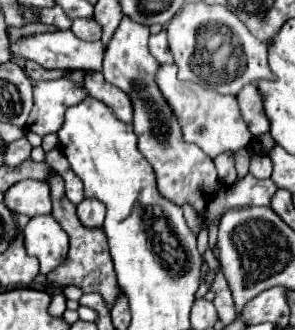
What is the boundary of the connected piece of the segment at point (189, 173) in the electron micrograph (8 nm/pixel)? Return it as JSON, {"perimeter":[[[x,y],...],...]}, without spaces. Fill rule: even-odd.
{"perimeter":[[[124,16],[118,30],[114,32],[114,38],[110,38],[110,46],[106,48],[102,74],[104,74],[106,82],[118,86],[120,90],[126,90],[126,94],[132,100],[134,132],[138,136],[138,148],[156,172],[160,194],[180,206],[190,202],[198,210],[202,224],[206,224],[206,226],[210,226],[212,220],[218,220],[230,208],[268,206],[270,198],[278,190],[278,186],[274,186],[274,182],[270,178],[258,180],[248,174],[238,184],[224,188],[216,176],[214,162],[196,144],[186,144],[182,140],[180,124],[174,118],[170,106],[166,104],[166,100],[162,98],[162,94],[154,82],[158,62],[148,52],[148,36],[150,36],[148,26],[142,26],[140,22],[134,22],[132,18]]]}

